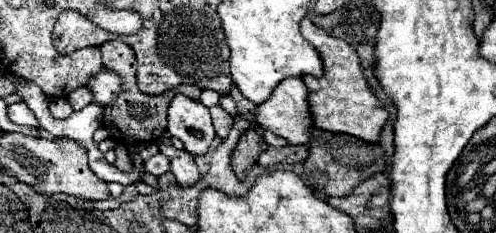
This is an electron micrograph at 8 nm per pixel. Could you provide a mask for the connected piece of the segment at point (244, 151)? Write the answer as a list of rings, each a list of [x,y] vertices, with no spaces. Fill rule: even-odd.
[[[249,128],[245,130],[245,134],[241,134],[233,150],[233,172],[237,174],[237,178],[245,178],[245,172],[251,168],[253,162],[257,162],[257,156],[263,150],[267,150],[267,142],[263,140],[263,136],[259,136],[255,128]]]

